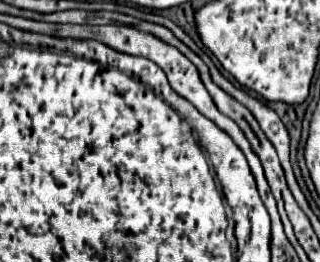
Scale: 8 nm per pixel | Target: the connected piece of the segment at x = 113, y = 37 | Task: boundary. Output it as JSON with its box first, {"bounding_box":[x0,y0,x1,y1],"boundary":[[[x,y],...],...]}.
{"bounding_box":[29,19,271,193],"boundary":[[[30,19],[29,21],[33,21],[31,25],[39,25],[39,33],[43,31],[45,35],[71,37],[71,39],[95,39],[95,41],[101,41],[101,43],[109,45],[109,47],[115,49],[115,51],[121,51],[121,53],[127,53],[127,55],[139,55],[139,57],[145,57],[145,59],[151,59],[153,63],[157,63],[157,65],[167,73],[167,79],[169,79],[171,87],[173,87],[181,97],[185,97],[187,101],[191,101],[207,119],[211,119],[217,127],[221,127],[221,129],[239,145],[239,149],[241,149],[241,151],[245,153],[245,157],[247,157],[247,163],[249,163],[251,173],[253,173],[253,177],[255,177],[255,181],[257,181],[259,193],[271,193],[271,191],[269,191],[269,185],[267,185],[267,179],[265,179],[265,175],[263,175],[261,161],[259,161],[259,157],[253,153],[253,149],[251,149],[251,145],[249,145],[249,141],[247,141],[247,137],[243,135],[243,131],[239,129],[239,125],[235,125],[235,121],[231,121],[227,115],[223,115],[223,113],[215,107],[211,95],[207,93],[205,85],[203,85],[201,79],[199,79],[199,73],[197,73],[195,65],[193,65],[179,49],[173,49],[173,47],[167,45],[165,41],[157,41],[157,37],[151,37],[149,33],[137,31],[135,27],[117,27],[117,25],[101,25],[101,27],[95,27],[95,25],[55,25],[55,23],[46,23]]]}

